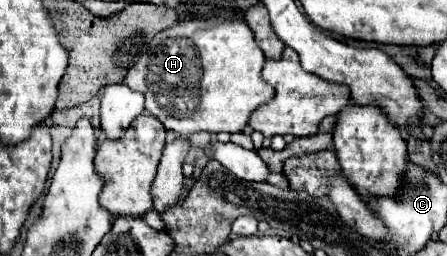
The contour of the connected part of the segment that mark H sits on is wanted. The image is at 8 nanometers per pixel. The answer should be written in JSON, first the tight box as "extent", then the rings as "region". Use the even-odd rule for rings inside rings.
{"extent":[124,19,276,135],"region":[[[188,19],[180,21],[164,33],[158,33],[148,51],[140,55],[136,65],[128,71],[124,83],[146,95],[146,111],[152,113],[156,119],[164,123],[166,129],[172,129],[180,135],[192,135],[196,131],[228,131],[238,133],[242,131],[250,115],[258,109],[258,105],[266,105],[276,93],[274,89],[262,79],[262,65],[264,53],[254,41],[250,27],[244,21],[226,21],[226,19]]]}

